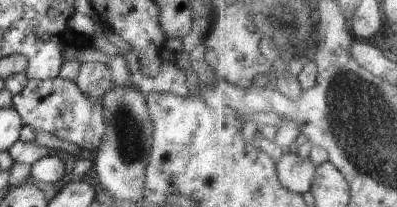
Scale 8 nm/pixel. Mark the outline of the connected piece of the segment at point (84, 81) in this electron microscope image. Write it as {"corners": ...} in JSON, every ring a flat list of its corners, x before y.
{"corners":[[82,63,74,83,85,95,101,98,115,85,112,71,101,63]]}

